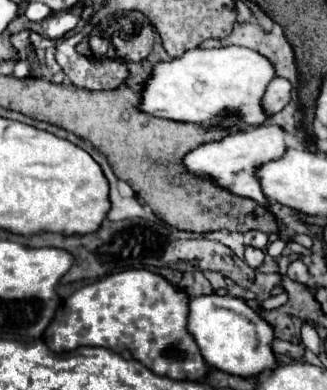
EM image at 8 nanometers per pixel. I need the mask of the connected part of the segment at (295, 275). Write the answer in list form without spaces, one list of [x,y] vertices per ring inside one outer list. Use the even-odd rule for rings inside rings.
[[[300,259],[294,261],[294,263],[290,263],[286,275],[288,275],[292,281],[300,281],[300,283],[308,283],[308,279],[310,279],[310,273],[306,273],[306,265],[304,265]]]

